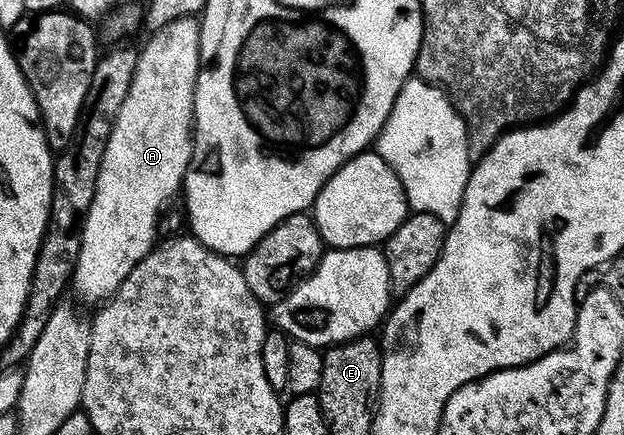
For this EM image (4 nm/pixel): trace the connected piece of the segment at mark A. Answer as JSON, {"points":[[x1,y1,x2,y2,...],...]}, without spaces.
{"points":[[195,16,174,18,160,29,152,31,141,44,137,70,117,118,111,121,109,142,101,158,93,202,83,220,81,250,78,252,71,290,85,304,100,305,114,294,121,282,136,268,137,262,148,255,157,238,158,219,171,195,180,191,183,175,191,161,193,121,195,118,195,83,199,73,201,30]]}

